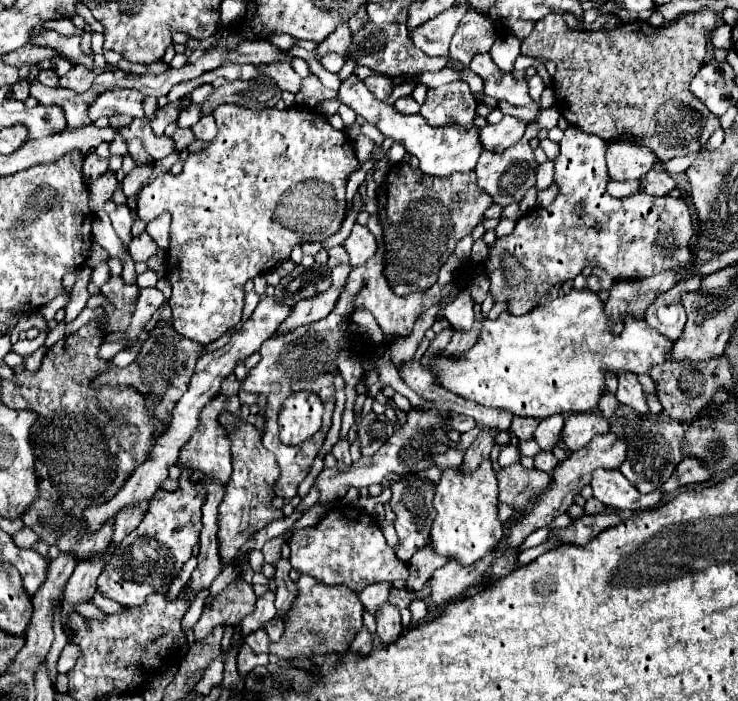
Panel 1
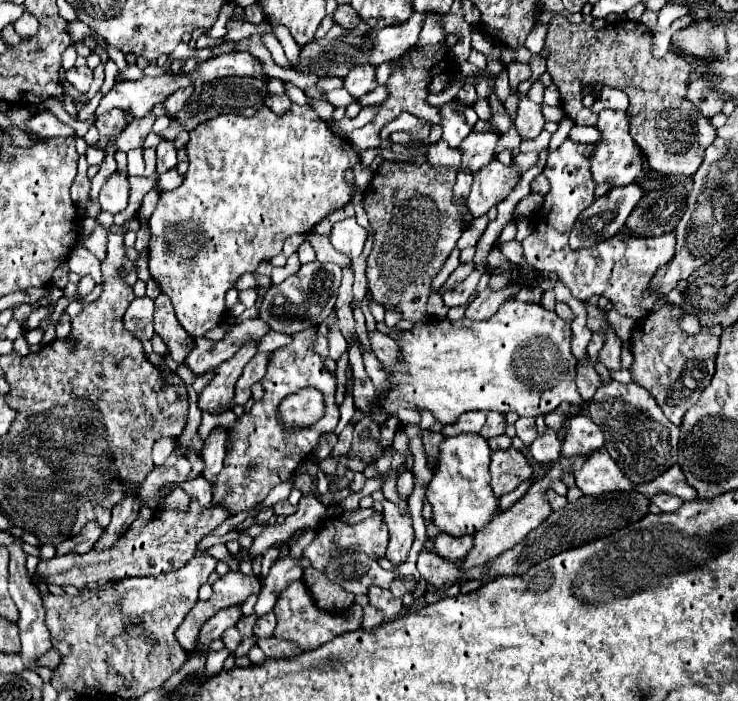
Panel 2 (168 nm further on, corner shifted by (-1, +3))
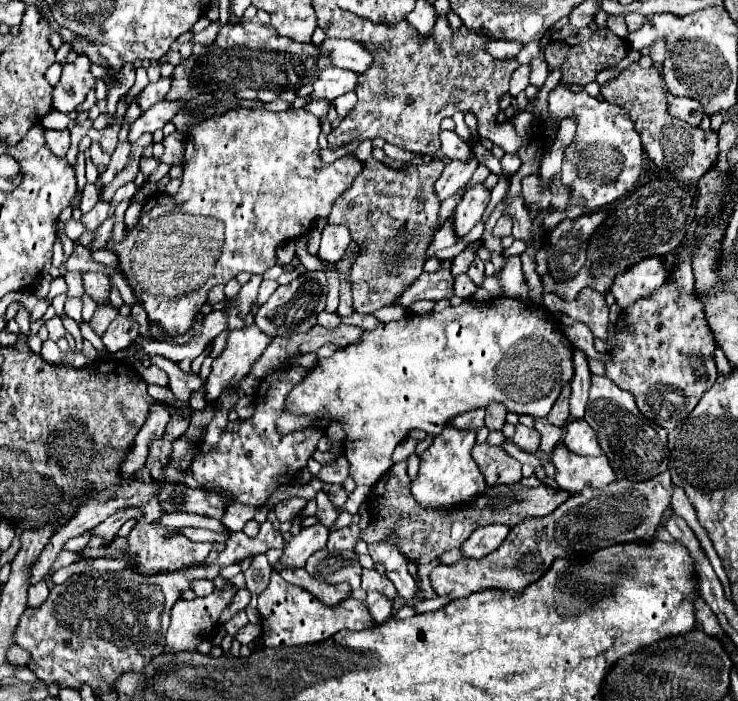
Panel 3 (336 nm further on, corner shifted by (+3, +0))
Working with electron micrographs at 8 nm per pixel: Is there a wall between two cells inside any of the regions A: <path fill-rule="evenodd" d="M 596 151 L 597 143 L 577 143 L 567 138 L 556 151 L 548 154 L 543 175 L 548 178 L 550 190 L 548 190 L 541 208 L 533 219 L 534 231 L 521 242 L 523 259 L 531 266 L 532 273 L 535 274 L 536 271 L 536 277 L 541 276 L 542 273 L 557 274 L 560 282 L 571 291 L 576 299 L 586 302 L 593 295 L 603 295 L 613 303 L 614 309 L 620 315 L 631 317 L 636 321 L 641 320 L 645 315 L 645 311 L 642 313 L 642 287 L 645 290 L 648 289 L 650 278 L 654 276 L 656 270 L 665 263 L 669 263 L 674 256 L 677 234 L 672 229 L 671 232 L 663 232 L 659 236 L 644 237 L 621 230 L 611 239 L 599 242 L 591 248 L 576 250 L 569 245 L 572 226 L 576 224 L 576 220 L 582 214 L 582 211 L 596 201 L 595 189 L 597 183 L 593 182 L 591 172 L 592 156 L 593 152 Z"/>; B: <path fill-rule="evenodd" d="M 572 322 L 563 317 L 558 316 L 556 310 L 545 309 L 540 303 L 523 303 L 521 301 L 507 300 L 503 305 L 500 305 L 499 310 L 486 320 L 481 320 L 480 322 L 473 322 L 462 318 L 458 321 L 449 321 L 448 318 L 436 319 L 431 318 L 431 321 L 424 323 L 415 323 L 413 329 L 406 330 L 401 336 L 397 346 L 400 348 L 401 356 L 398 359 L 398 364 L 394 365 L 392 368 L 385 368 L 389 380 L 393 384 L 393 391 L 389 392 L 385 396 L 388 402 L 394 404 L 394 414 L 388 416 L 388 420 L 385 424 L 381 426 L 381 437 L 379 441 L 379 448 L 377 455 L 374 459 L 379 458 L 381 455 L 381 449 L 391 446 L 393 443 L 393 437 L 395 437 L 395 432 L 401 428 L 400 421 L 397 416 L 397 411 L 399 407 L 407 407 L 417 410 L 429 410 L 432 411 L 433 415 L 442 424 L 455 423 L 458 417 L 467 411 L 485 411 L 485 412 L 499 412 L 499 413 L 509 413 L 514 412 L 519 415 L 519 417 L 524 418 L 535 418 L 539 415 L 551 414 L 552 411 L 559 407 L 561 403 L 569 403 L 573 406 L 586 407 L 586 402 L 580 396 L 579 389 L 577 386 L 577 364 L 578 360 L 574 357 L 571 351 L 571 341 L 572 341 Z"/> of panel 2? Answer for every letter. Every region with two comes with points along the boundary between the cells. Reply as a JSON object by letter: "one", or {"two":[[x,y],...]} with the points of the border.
{"A":"one","B":"one"}

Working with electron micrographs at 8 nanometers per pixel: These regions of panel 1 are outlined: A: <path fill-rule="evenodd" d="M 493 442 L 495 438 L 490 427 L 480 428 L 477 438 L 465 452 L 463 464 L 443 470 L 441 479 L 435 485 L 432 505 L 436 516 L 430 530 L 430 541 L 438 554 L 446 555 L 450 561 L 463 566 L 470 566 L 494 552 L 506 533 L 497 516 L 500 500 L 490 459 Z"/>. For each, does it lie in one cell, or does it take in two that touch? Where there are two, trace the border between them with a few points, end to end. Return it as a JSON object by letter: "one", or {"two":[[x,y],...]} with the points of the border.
{"A":{"two":[[489,459],[485,458],[477,467],[470,471],[464,471],[459,467]]}}

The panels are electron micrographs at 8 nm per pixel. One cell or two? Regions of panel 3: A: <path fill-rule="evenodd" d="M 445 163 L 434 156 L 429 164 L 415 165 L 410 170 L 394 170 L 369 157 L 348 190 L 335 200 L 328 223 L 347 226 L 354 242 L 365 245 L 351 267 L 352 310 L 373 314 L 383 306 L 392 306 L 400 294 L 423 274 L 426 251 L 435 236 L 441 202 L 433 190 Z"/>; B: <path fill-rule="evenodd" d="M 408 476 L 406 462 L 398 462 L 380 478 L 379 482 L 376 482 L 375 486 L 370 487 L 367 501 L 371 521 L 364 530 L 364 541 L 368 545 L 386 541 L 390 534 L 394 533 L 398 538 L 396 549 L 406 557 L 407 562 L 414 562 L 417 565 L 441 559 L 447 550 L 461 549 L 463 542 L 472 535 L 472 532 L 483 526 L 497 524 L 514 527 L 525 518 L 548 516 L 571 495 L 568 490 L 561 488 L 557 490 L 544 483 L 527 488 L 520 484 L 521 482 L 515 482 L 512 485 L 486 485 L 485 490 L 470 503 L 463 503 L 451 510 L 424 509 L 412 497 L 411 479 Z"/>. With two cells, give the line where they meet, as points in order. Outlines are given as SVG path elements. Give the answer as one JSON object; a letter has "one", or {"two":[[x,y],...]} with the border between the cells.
{"A":"one","B":"one"}

